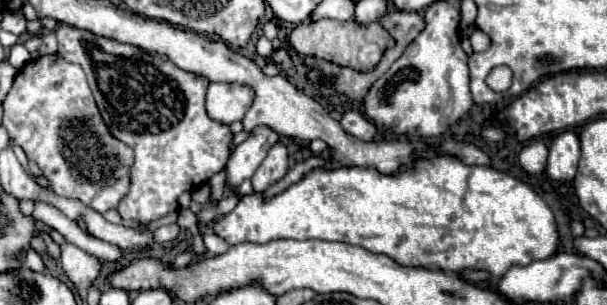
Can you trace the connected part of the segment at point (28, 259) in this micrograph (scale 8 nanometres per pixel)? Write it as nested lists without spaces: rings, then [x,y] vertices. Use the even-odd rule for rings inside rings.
[[[28,251],[25,257],[25,266],[35,272],[45,272],[46,265],[44,264],[43,260],[40,258],[39,254],[35,251]]]

